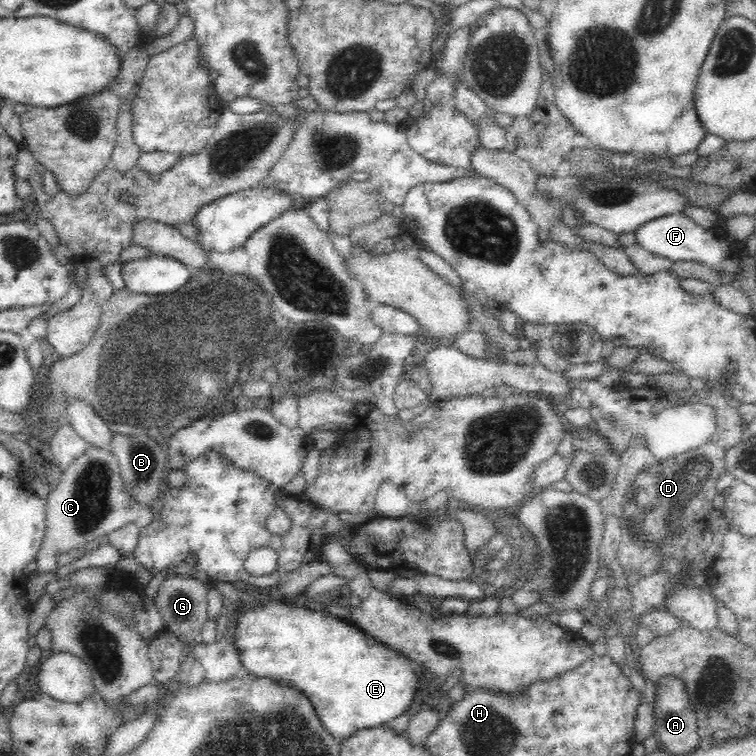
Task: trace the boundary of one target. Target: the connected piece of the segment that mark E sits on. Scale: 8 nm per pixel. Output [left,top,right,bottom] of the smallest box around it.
[236,598,426,745]

